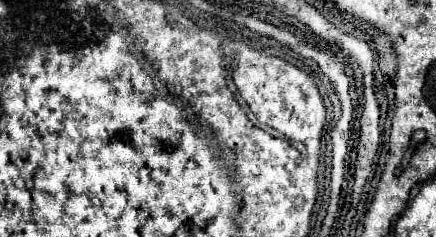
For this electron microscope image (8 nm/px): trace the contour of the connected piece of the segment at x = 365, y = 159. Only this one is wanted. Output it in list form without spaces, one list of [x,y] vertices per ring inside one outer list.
[[[363,74],[363,94],[365,96],[365,110],[363,114],[353,112],[353,118],[359,120],[361,116],[361,130],[359,130],[359,148],[357,148],[357,162],[355,162],[355,184],[352,187],[352,200],[346,218],[353,218],[360,201],[363,186],[373,166],[373,158],[381,144],[381,128],[379,128],[379,102],[375,95],[374,84],[365,88],[365,74]]]

